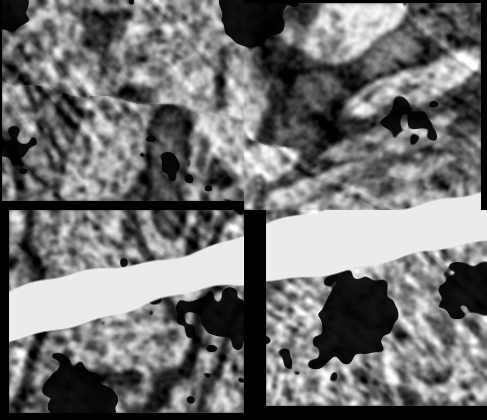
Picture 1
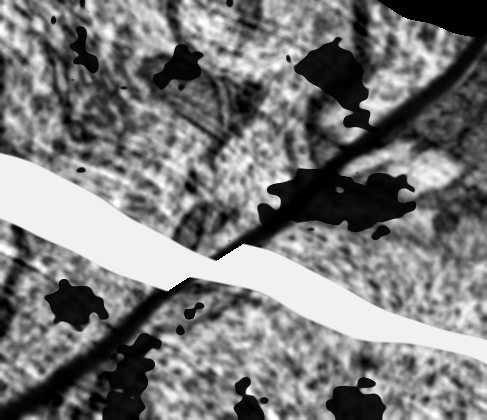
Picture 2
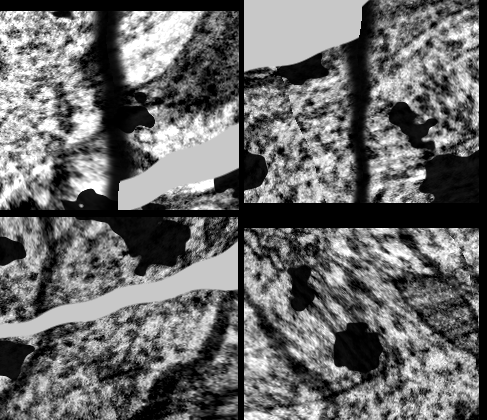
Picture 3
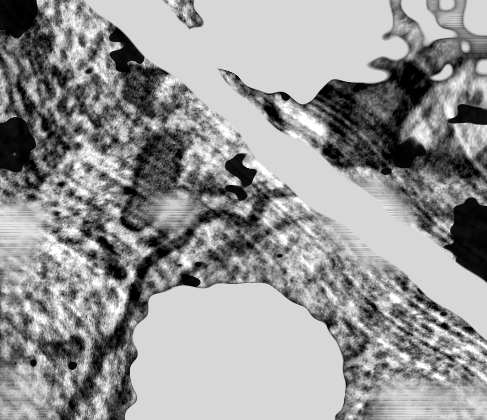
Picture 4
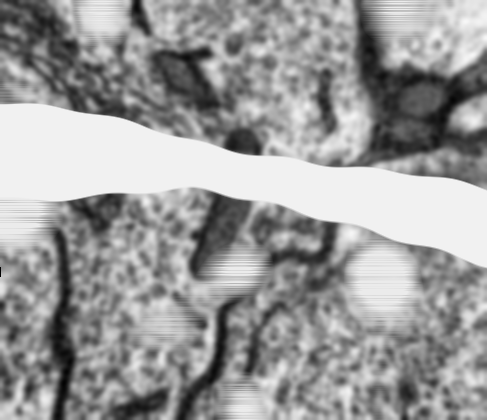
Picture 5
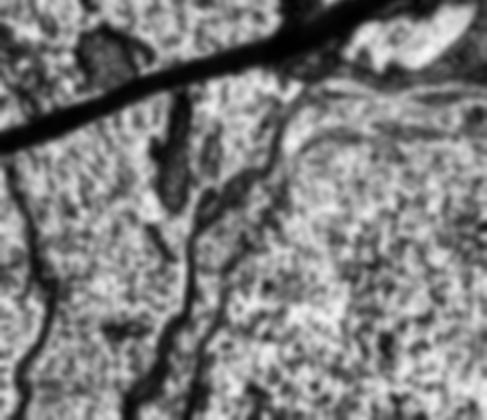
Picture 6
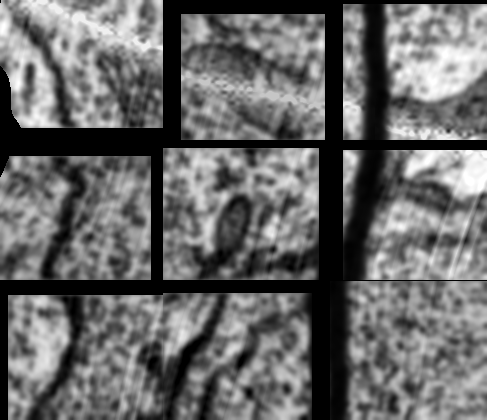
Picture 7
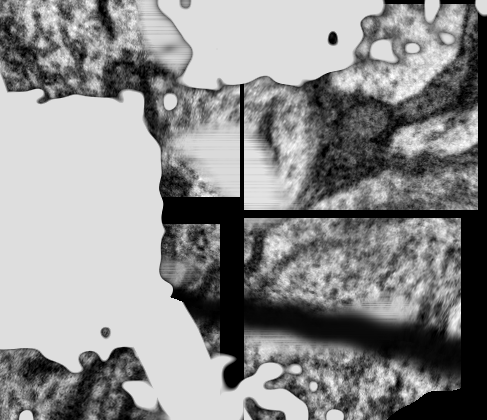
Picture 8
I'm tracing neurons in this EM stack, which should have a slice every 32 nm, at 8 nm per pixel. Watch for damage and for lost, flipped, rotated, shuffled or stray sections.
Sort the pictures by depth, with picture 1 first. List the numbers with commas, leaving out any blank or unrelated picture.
1, 4, 5, 8, 6, 3, 7, 2

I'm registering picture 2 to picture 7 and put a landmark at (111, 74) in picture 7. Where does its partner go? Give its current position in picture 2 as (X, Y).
(58, 70)

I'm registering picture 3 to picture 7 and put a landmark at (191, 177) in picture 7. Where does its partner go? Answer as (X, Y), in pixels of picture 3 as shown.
(429, 408)

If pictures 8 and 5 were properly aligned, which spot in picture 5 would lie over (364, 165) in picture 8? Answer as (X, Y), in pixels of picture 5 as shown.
(418, 142)

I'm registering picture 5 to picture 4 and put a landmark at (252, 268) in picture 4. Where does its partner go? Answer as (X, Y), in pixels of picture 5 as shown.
(331, 300)

